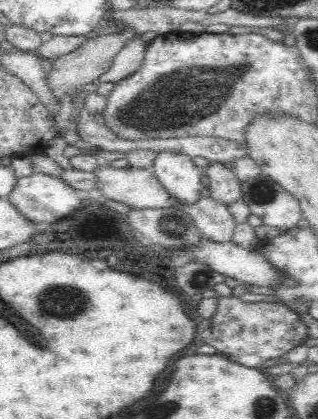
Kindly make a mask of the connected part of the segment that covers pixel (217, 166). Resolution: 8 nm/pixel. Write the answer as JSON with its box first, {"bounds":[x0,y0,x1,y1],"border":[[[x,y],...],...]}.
{"bounds":[203,163,242,207],"border":[[[213,163],[203,171],[210,180],[210,186],[206,188],[208,197],[228,207],[232,203],[242,201],[241,182],[235,177],[232,170],[224,168],[221,163]]]}

